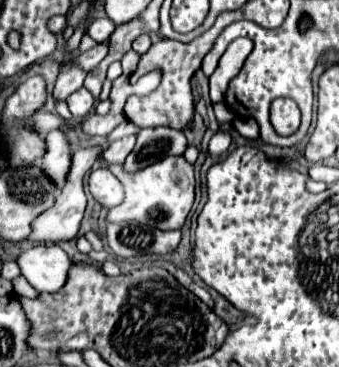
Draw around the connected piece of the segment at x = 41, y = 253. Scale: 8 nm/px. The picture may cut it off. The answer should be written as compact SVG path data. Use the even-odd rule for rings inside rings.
M39 243L37 247L27 249L17 259L23 277L39 291L39 293L55 293L67 283L67 271L71 267L71 259L59 245Z

